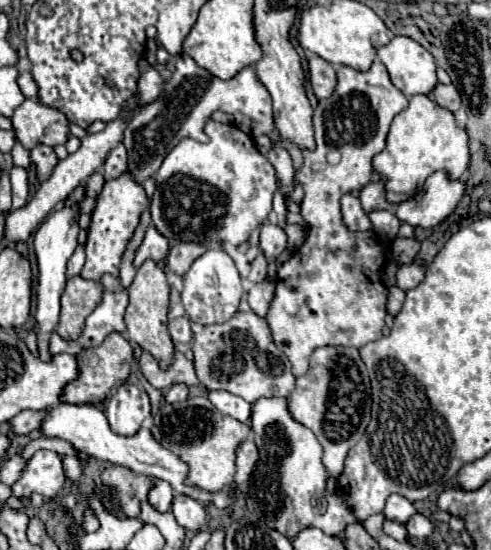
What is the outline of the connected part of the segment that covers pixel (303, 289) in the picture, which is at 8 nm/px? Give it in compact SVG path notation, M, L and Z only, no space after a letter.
M379 59L373 61L369 71L355 71L351 67L337 69L337 89L329 99L321 99L315 107L313 125L315 125L315 151L303 151L305 163L303 169L295 173L295 181L303 185L305 199L301 203L301 215L305 217L309 229L307 239L299 247L299 251L279 267L275 299L271 301L267 313L267 325L271 327L271 335L275 345L287 355L291 361L291 371L295 377L301 377L309 367L309 357L313 349L323 345L345 345L345 347L363 347L371 341L381 339L381 329L385 325L385 303L387 289L381 283L379 269L383 263L385 243L373 233L351 233L339 213L339 199L349 191L359 191L363 185L371 181L373 165L371 159L375 153L383 151L387 131L397 113L407 107L407 97L391 83L383 63Z

